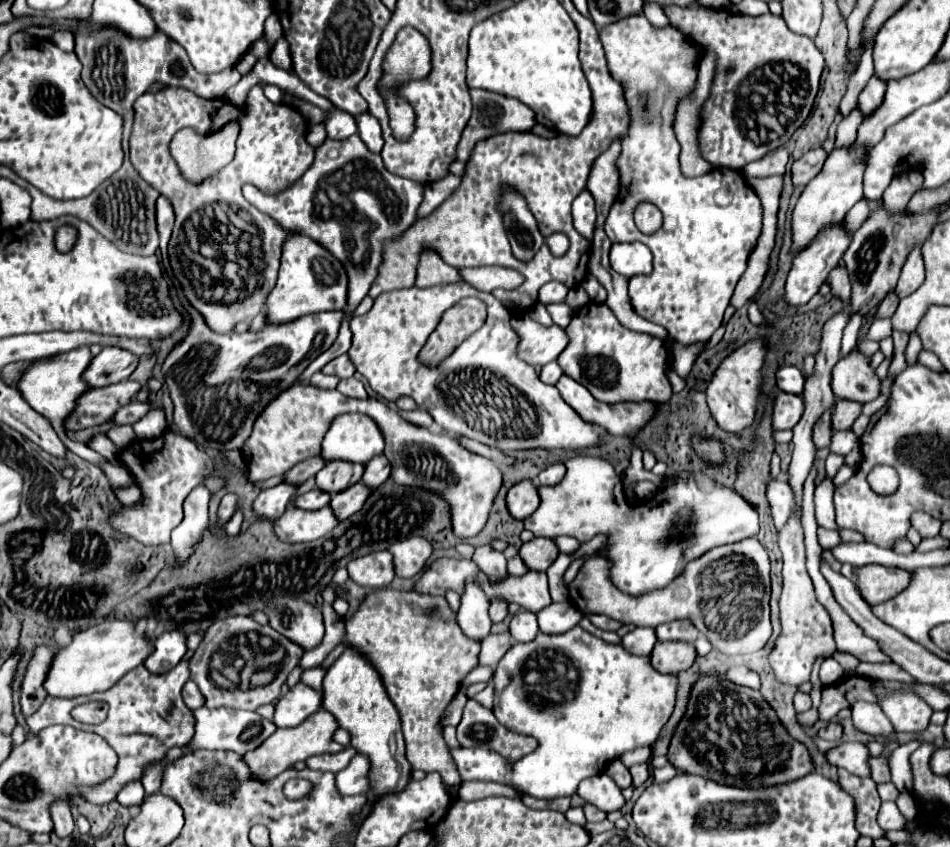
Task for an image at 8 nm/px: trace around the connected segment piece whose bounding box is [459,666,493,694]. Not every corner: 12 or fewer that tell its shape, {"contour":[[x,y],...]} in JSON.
{"contour":[[481,666],[465,676],[459,692],[476,682],[487,682],[493,668]]}

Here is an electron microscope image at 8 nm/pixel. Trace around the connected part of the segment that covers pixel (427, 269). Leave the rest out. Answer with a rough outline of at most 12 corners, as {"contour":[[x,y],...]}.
{"contour":[[421,250],[415,286],[429,288],[461,280],[437,250]]}

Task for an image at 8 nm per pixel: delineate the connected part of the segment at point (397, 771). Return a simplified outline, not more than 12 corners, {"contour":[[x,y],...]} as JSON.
{"contour":[[345,648],[321,708],[371,760],[371,802],[399,792],[411,764],[379,674]]}

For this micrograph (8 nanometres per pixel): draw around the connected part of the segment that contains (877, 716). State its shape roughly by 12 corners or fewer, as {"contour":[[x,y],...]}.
{"contour":[[857,702],[853,724],[871,736],[893,736],[877,704]]}

